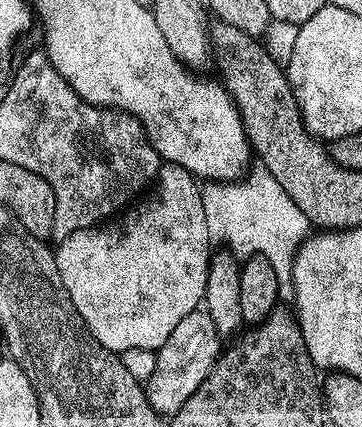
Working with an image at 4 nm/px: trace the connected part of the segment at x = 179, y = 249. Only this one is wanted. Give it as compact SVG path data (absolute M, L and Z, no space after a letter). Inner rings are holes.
M162 164L151 189L153 197L147 198L146 201L138 200L132 207L126 208L123 213L125 218L122 219L121 225L109 225L113 223L92 225L89 229L80 229L71 235L67 235L67 239L63 239L56 246L55 256L59 267L59 279L63 279L63 287L71 299L71 303L75 303L75 307L84 319L85 325L91 331L91 335L95 335L95 339L99 339L99 343L103 343L103 347L107 347L111 352L119 355L123 351L131 351L131 347L154 351L161 349L163 343L167 343L167 335L171 335L171 331L175 331L175 326L185 316L191 315L191 311L195 311L204 302L211 256L211 248L209 249L211 234L207 231L207 219L203 219L201 191L202 186L199 184L198 178L194 177L192 173L188 173L186 169L179 165Z

